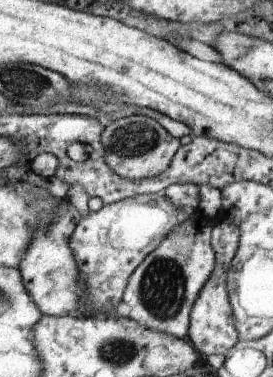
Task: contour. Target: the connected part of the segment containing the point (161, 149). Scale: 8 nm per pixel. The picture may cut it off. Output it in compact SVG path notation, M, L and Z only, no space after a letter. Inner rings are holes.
M132 115L109 123L102 133L104 162L115 175L129 181L157 179L171 169L174 157L182 148L179 138L171 135L157 120Z

